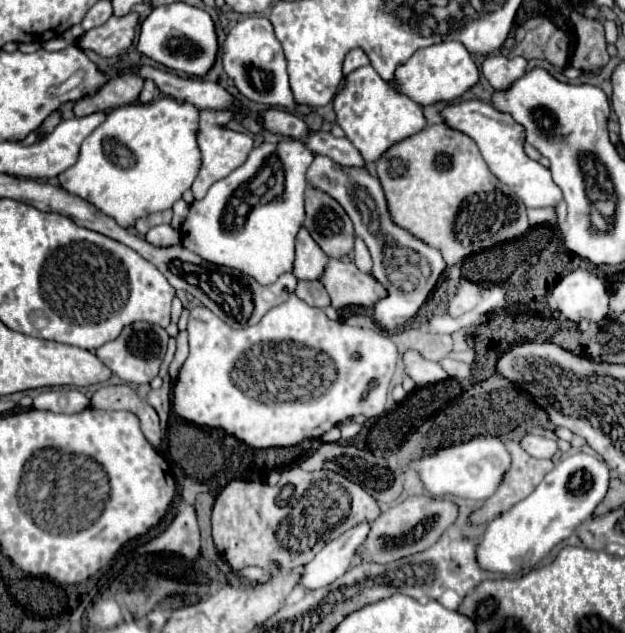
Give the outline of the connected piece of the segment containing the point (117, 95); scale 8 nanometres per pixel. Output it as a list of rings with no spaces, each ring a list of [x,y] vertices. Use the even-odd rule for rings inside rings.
[[[119,73],[111,77],[97,93],[85,95],[75,103],[75,115],[85,117],[95,111],[111,111],[121,105],[135,103],[143,89],[143,79],[135,73]]]

